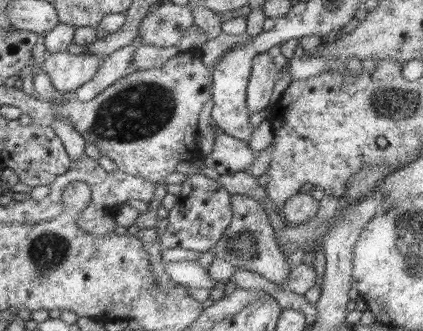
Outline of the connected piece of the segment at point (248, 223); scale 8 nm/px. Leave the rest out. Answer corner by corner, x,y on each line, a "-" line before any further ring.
234,194
231,195
231,206
233,214
230,228
223,234
221,243
214,247
215,256
236,265
237,268
259,273
276,285
283,284
289,276
292,261
282,251
264,207
251,197

